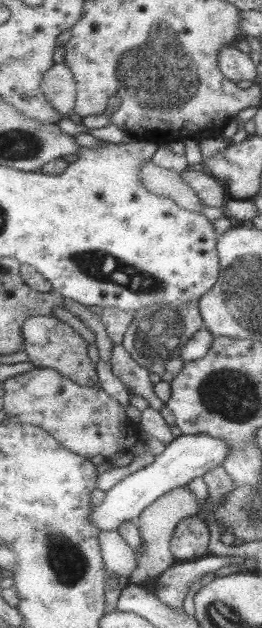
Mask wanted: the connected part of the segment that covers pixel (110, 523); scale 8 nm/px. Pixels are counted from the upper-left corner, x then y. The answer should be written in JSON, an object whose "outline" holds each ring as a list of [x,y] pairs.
{"outline":[[[180,435],[174,441],[165,444],[164,451],[154,458],[152,464],[139,469],[121,479],[112,489],[105,492],[102,505],[93,506],[90,521],[99,531],[112,531],[124,520],[133,520],[153,501],[174,488],[189,484],[195,477],[203,475],[221,466],[228,455],[228,444],[222,439],[208,435]]]}

